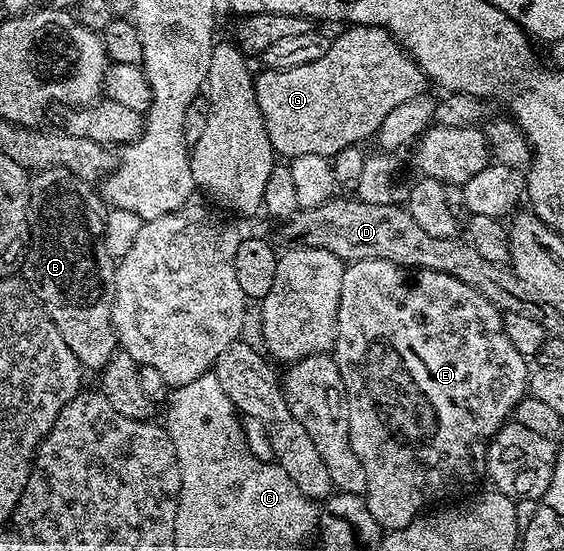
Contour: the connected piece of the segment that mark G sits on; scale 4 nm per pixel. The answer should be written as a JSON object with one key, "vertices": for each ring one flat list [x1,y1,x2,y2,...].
{"vertices":[[353,25,344,28,342,31,344,33,336,41,334,38,328,44,325,55,321,55,321,59,306,61,297,67,289,67,288,69,264,68,262,70,263,73,256,72,254,74,257,107,261,111,263,122,267,128,269,143,273,146,280,158,290,159,292,157,300,157,301,155,321,155,322,157,333,159,343,149,350,149,363,143,359,141,365,140,366,137,374,138,378,134,381,123,385,123,385,115,389,115,389,111,393,111,393,107,397,107,401,103,405,103,408,99,413,99,418,93,424,92,425,78,423,72,417,67,415,60,395,42,395,38,392,37,389,31,385,31,381,27,373,27,372,25]]}

